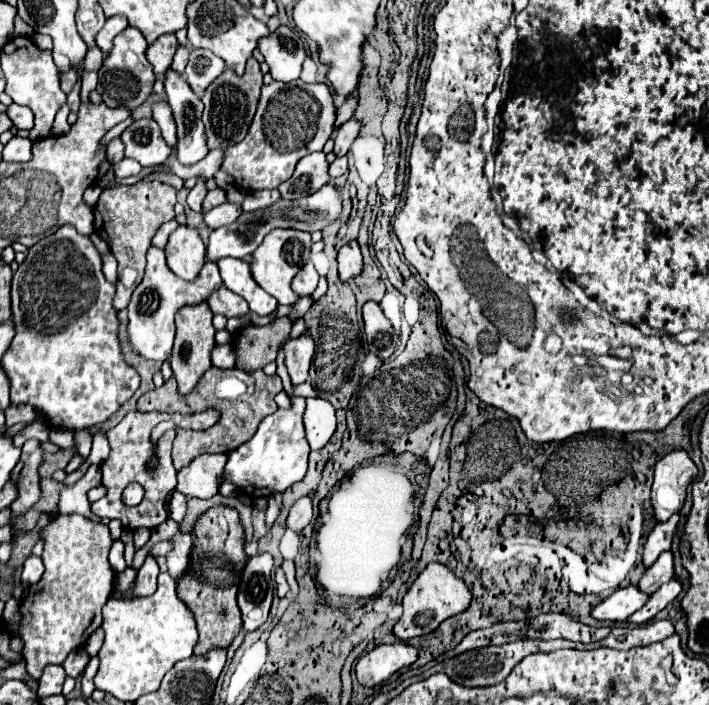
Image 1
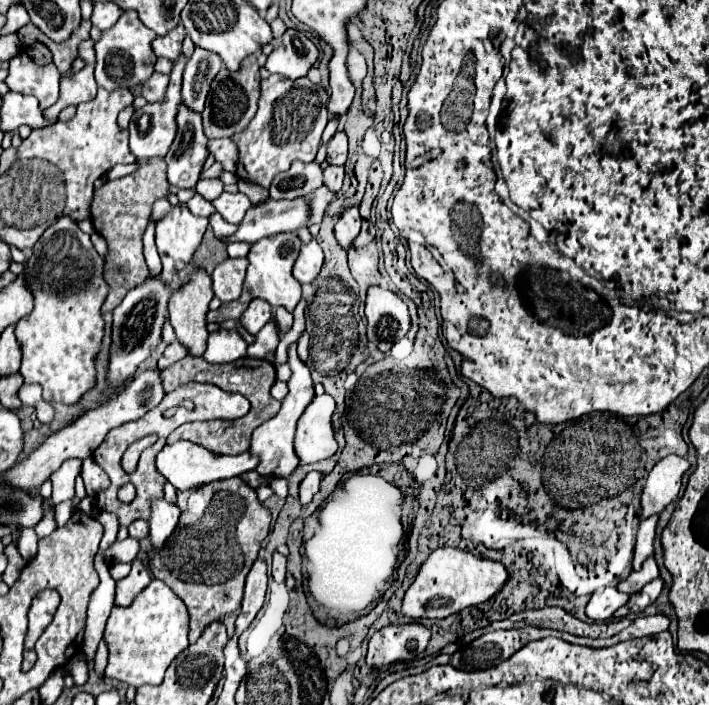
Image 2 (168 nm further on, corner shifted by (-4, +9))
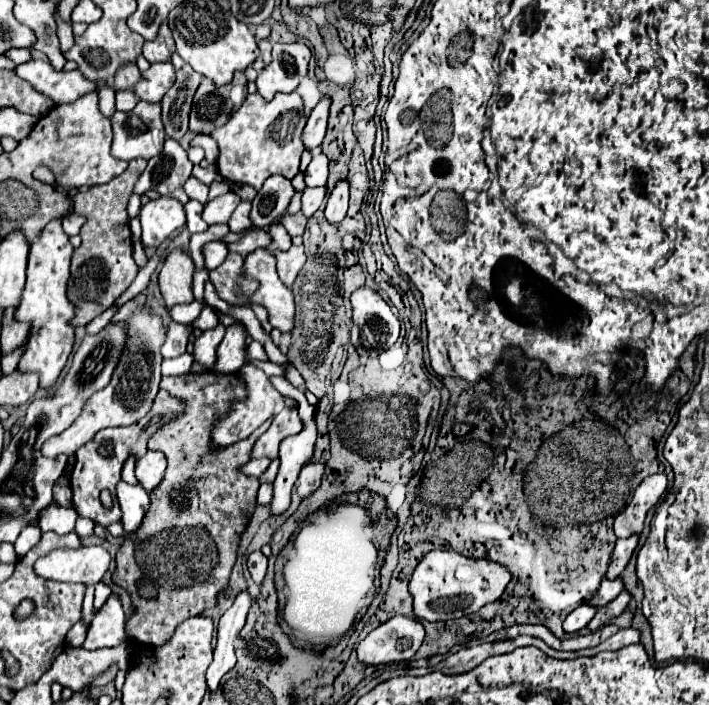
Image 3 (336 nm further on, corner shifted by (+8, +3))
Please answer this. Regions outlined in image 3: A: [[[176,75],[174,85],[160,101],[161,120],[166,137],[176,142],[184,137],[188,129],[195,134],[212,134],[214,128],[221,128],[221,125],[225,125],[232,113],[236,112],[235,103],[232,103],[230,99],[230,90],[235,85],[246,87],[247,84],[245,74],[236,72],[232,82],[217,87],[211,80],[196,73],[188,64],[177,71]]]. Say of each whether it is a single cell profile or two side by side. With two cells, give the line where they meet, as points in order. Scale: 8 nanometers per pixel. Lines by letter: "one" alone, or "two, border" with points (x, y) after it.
A: two, border (203, 78), (192, 97), (188, 114), (189, 128)

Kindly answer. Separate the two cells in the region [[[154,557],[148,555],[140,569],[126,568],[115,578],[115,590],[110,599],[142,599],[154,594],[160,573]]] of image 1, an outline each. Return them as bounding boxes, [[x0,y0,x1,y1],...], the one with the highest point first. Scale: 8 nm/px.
[[110,555,160,599],[115,567,137,592]]

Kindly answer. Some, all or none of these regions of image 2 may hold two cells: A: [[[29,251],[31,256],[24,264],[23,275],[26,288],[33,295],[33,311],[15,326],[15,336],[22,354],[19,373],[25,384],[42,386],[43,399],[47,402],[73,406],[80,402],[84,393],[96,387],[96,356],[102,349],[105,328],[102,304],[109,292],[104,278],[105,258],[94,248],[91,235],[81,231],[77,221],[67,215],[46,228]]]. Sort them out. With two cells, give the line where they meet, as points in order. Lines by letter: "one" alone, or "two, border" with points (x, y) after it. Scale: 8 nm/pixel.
A: one

